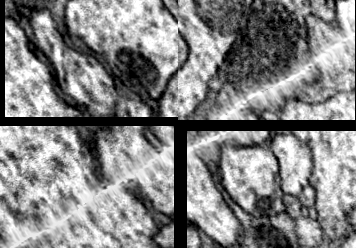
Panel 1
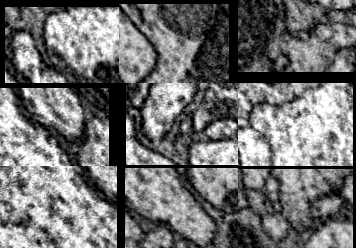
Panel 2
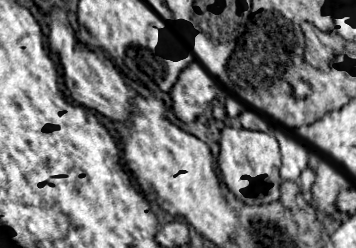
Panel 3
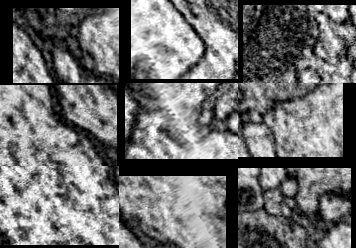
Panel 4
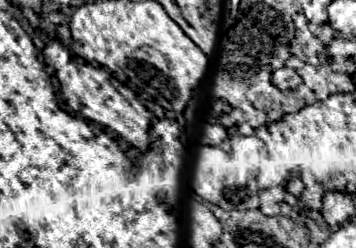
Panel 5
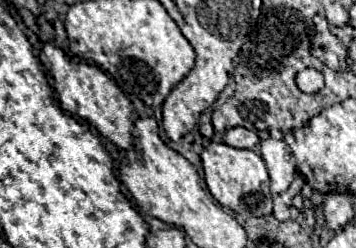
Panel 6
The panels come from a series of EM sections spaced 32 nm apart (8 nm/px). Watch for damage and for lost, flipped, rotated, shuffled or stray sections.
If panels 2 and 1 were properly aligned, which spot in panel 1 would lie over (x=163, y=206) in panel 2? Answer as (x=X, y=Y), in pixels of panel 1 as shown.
(x=192, y=206)

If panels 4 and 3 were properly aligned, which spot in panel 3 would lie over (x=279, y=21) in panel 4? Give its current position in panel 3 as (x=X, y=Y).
(x=266, y=28)

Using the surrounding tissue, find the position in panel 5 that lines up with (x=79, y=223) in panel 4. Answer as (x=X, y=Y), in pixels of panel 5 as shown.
(x=103, y=218)

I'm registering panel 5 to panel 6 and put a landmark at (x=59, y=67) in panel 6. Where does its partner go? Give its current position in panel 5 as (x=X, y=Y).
(x=64, y=70)

